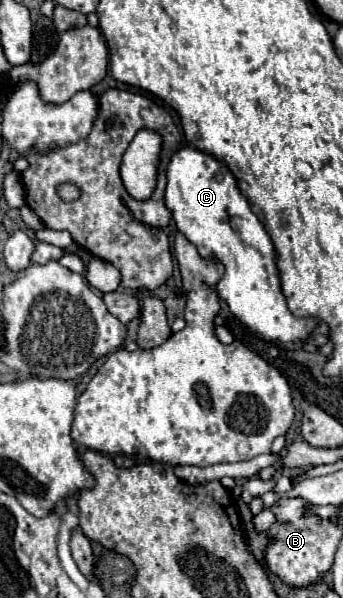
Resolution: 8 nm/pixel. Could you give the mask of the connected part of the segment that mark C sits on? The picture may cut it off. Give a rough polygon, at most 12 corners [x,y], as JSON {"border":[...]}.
{"border":[[192,145],[164,203],[220,299],[258,337],[298,349],[318,321],[280,291],[272,239],[228,165]]}

